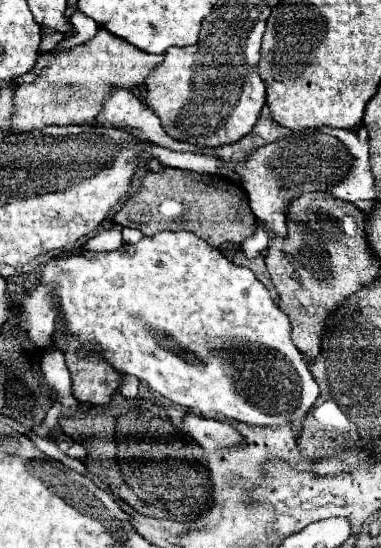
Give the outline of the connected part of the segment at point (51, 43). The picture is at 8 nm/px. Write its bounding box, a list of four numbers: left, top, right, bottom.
[40,28,66,52]

